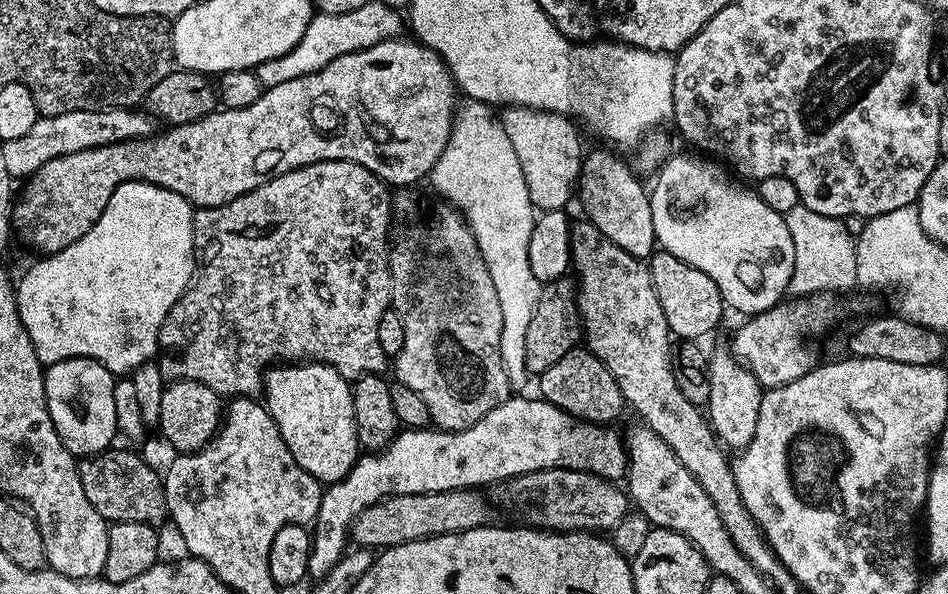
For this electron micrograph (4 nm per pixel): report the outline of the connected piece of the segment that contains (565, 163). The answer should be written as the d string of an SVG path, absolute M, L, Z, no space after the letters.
M507 105L499 120L517 155L533 207L540 212L567 207L584 165L582 142L574 126L575 121L557 112L515 105Z

